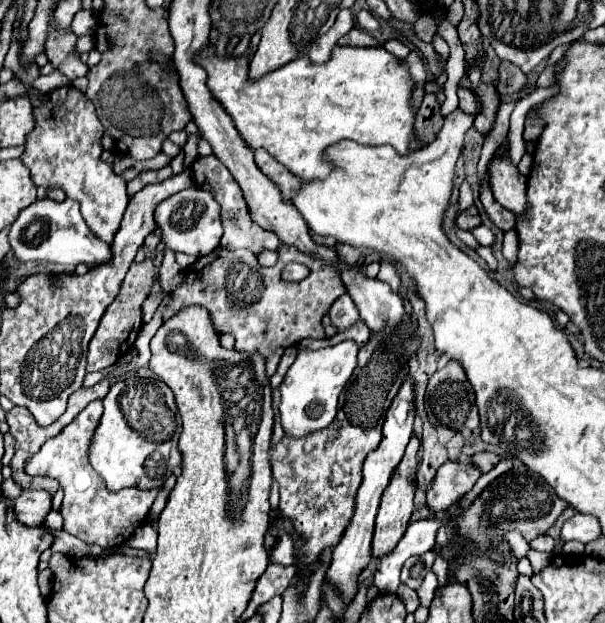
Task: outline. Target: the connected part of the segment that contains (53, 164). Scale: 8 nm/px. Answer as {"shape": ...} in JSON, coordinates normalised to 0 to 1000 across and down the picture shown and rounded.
{"shape":[[[101,138],[78,151],[68,151],[68,167],[55,173],[58,183],[58,205],[45,215],[41,244],[35,247],[35,260],[48,270],[51,289],[58,299],[71,302],[101,302],[114,318],[127,321],[134,327],[134,343],[144,356],[144,363],[154,369],[160,382],[167,382],[177,392],[187,392],[187,382],[197,369],[200,350],[210,334],[210,308],[207,308],[207,289],[193,286],[177,260],[167,260],[167,218],[170,218],[170,199],[164,196],[157,183],[157,170],[140,157],[137,148],[124,144],[121,138]]]}

